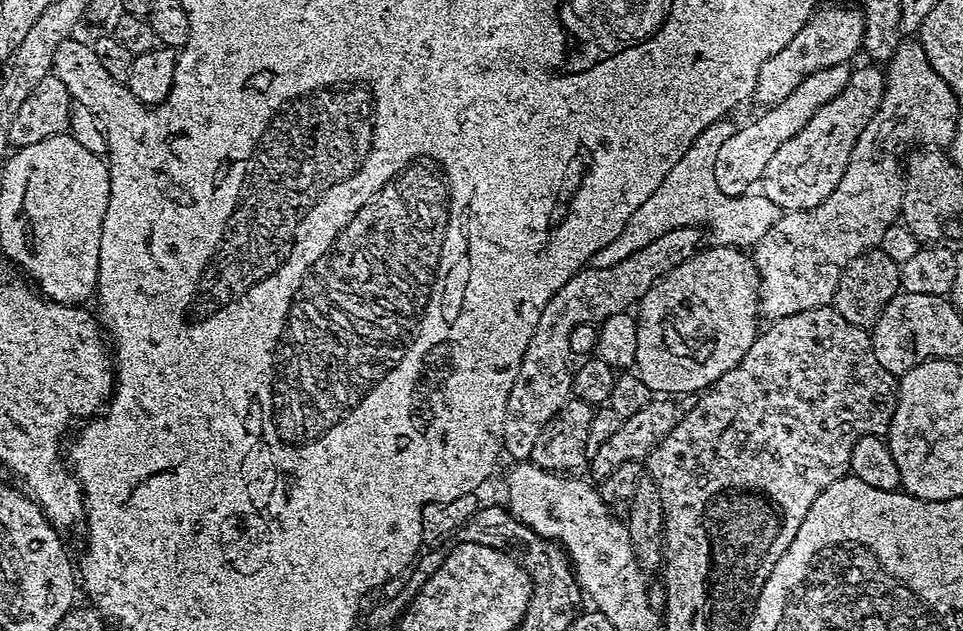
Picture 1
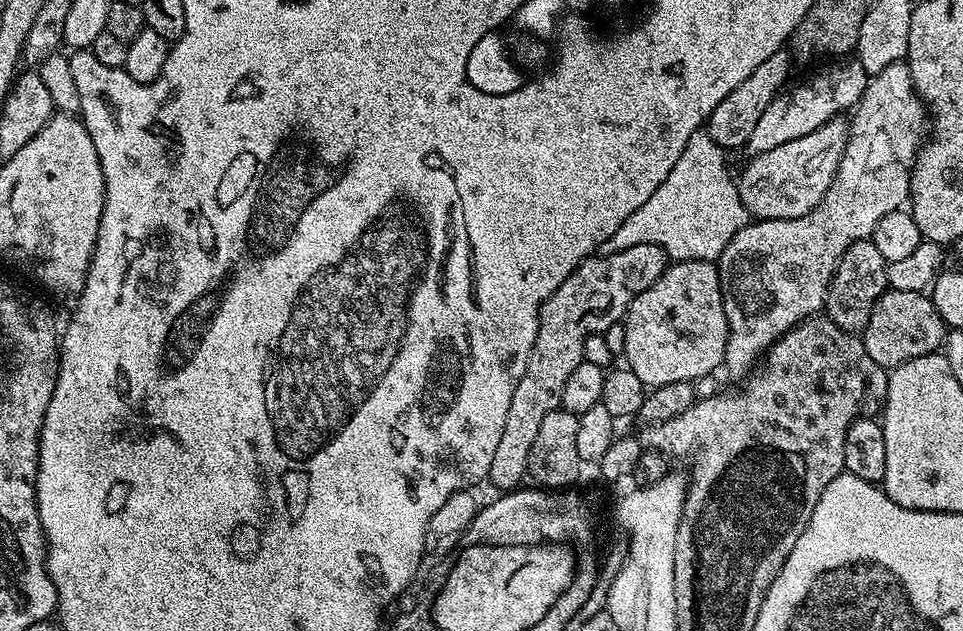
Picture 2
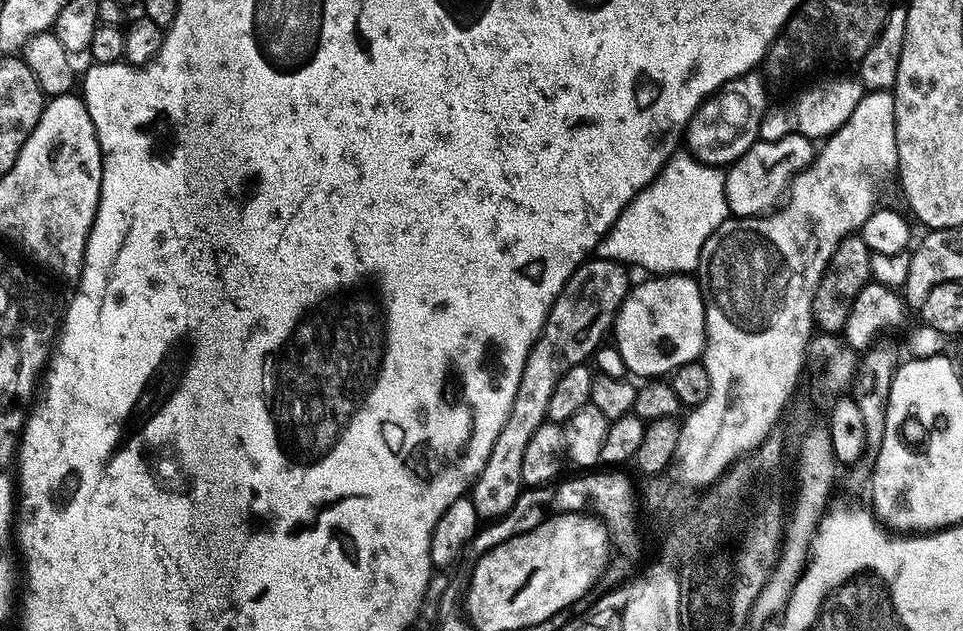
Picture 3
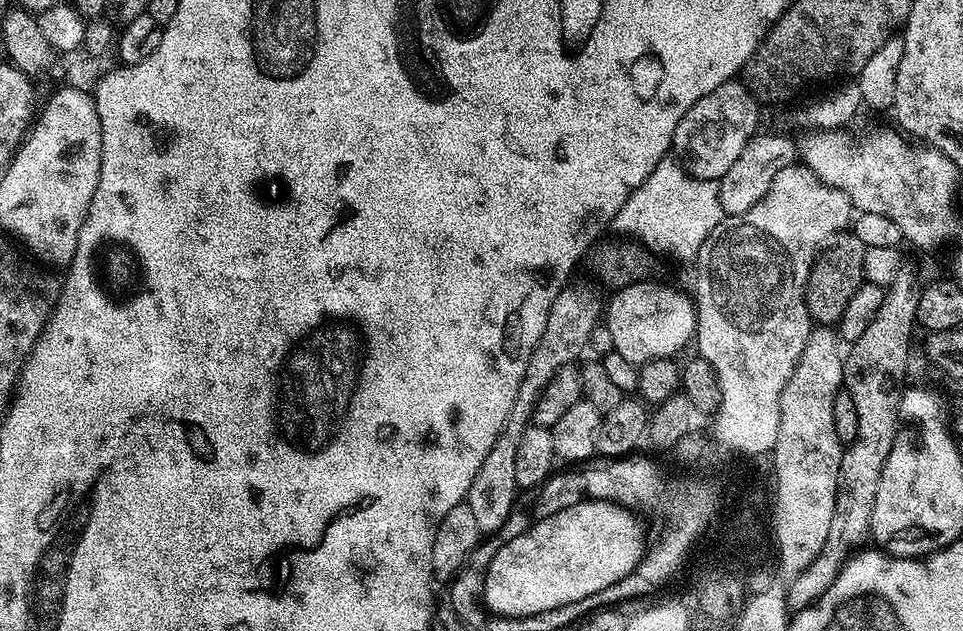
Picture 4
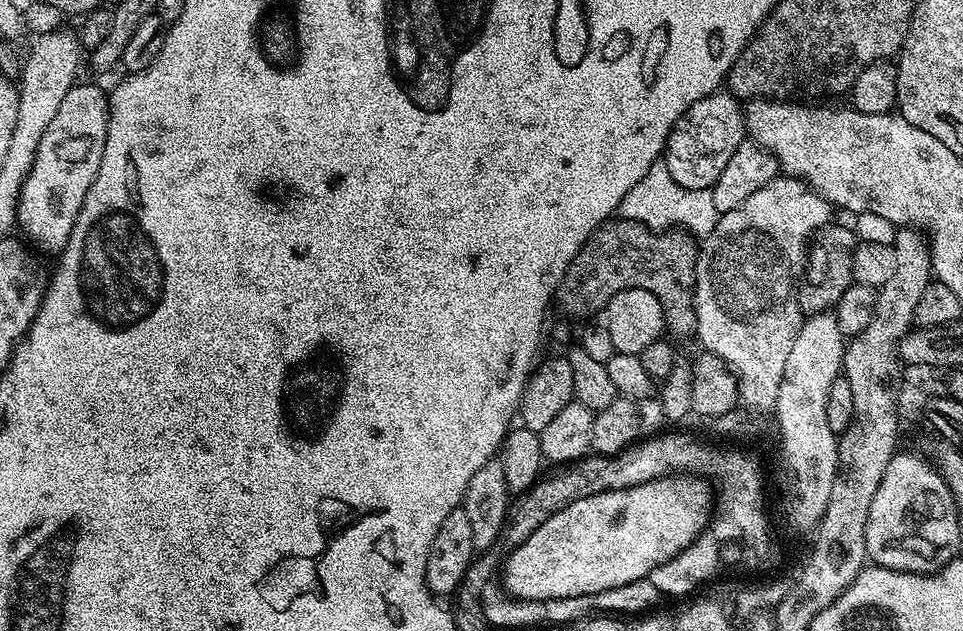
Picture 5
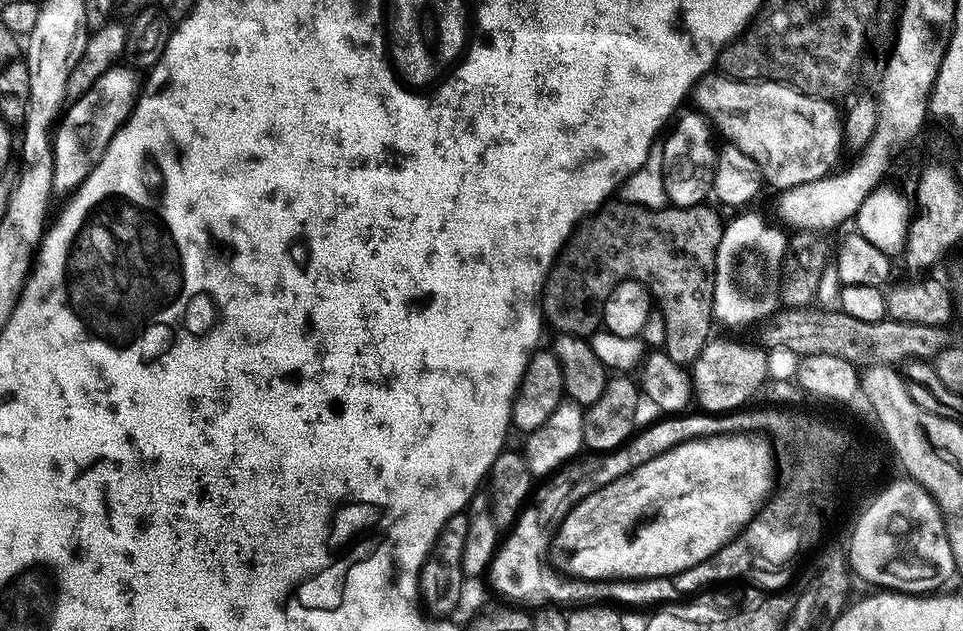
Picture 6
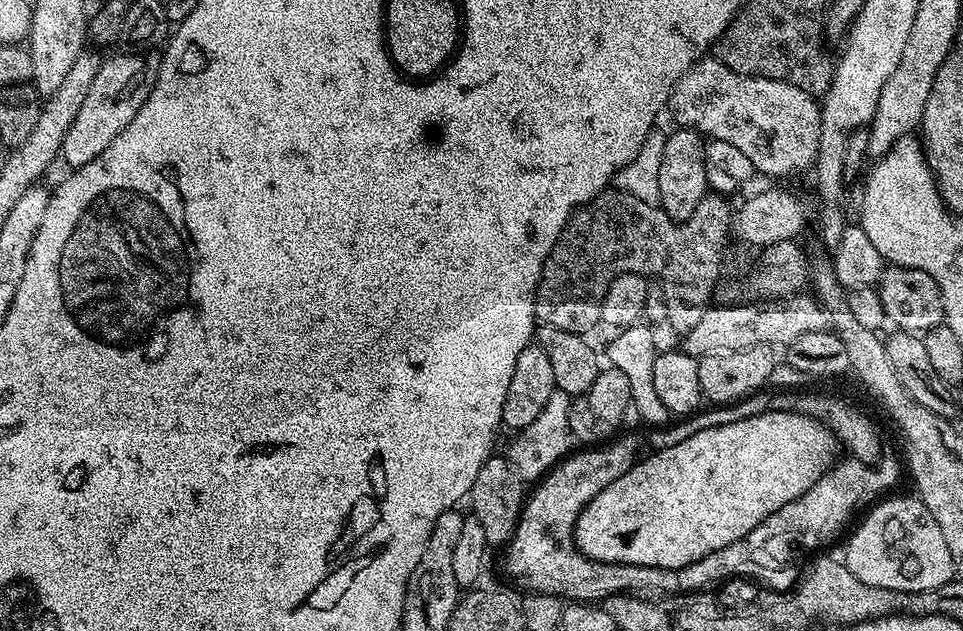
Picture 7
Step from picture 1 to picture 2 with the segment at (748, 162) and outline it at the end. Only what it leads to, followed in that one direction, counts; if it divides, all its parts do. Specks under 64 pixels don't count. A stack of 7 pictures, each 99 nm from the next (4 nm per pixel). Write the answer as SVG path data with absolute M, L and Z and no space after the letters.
M844 58L832 63L828 72L822 72L810 77L798 85L790 94L780 93L772 100L770 106L762 112L754 131L745 144L749 155L764 153L772 150L777 144L785 144L794 138L805 137L814 133L825 123L841 115L842 111L853 109L865 92L865 86L870 79L857 58Z

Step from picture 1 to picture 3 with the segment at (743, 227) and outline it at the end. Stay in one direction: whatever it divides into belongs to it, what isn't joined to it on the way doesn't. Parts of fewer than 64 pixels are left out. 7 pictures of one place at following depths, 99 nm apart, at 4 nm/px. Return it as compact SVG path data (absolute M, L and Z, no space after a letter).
M677 150L672 153L671 160L664 165L659 174L653 178L651 184L646 185L635 198L628 203L622 210L622 214L614 222L614 226L604 235L600 243L596 246L595 255L602 260L618 260L625 266L637 264L640 268L645 268L648 274L692 274L700 268L700 252L704 249L705 242L724 225L725 220L729 219L728 198L726 196L726 186L724 185L725 173L715 164L703 164L697 160L691 152L687 150Z

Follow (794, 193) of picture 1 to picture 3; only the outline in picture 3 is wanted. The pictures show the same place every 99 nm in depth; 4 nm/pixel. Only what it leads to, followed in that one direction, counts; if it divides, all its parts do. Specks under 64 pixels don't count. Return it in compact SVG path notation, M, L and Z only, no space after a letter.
M786 136L778 141L757 140L750 150L746 150L746 154L739 156L727 169L724 185L729 213L736 218L771 213L785 199L796 176L813 160L814 144L807 136Z

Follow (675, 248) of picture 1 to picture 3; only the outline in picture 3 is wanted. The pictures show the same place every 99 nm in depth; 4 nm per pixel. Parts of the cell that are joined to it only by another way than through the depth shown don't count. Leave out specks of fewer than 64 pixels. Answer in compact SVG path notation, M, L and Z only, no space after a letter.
M589 258L576 269L576 273L564 283L564 289L556 295L544 329L540 331L540 337L524 363L518 394L514 394L514 406L510 406L510 418L506 418L506 426L502 426L498 438L494 438L486 466L482 466L470 489L470 499L481 521L491 522L499 516L505 516L510 506L518 502L518 494L526 487L522 482L522 457L526 454L526 446L534 430L538 430L538 426L548 420L550 394L554 394L558 378L562 378L566 370L585 363L601 347L603 340L600 339L607 332L609 335L616 323L616 312L628 296L628 272L629 269L618 260Z

